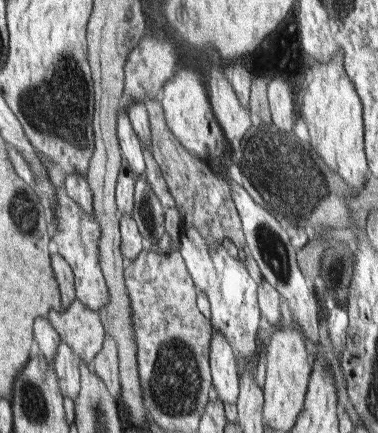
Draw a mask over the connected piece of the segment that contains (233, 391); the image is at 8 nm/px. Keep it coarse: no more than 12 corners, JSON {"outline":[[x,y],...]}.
{"outline":[[212,329],[209,365],[213,396],[237,403],[236,353]]}

